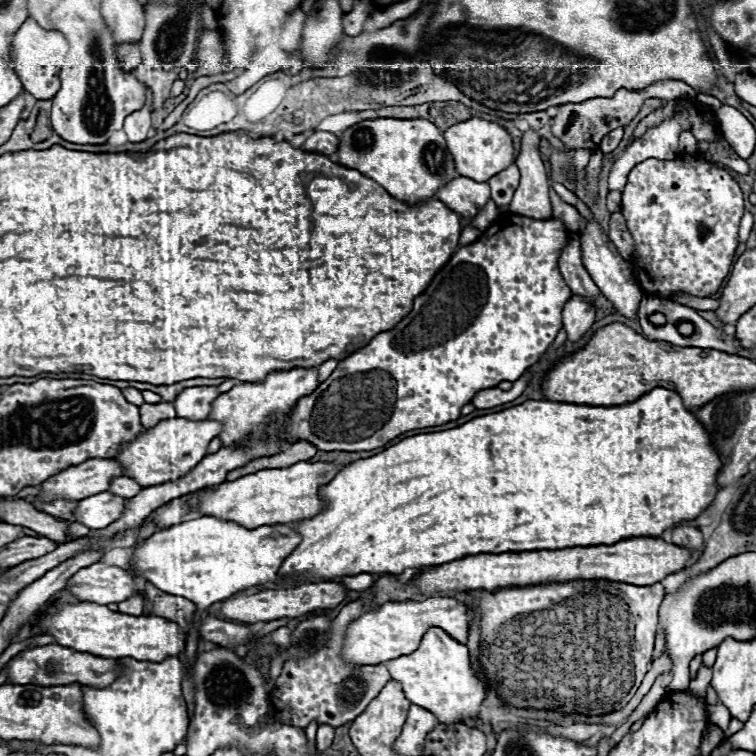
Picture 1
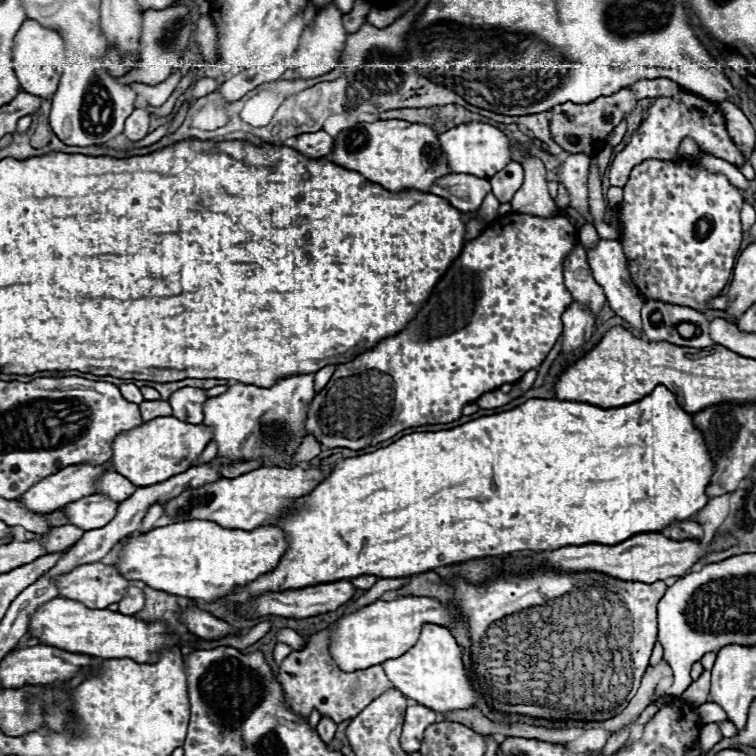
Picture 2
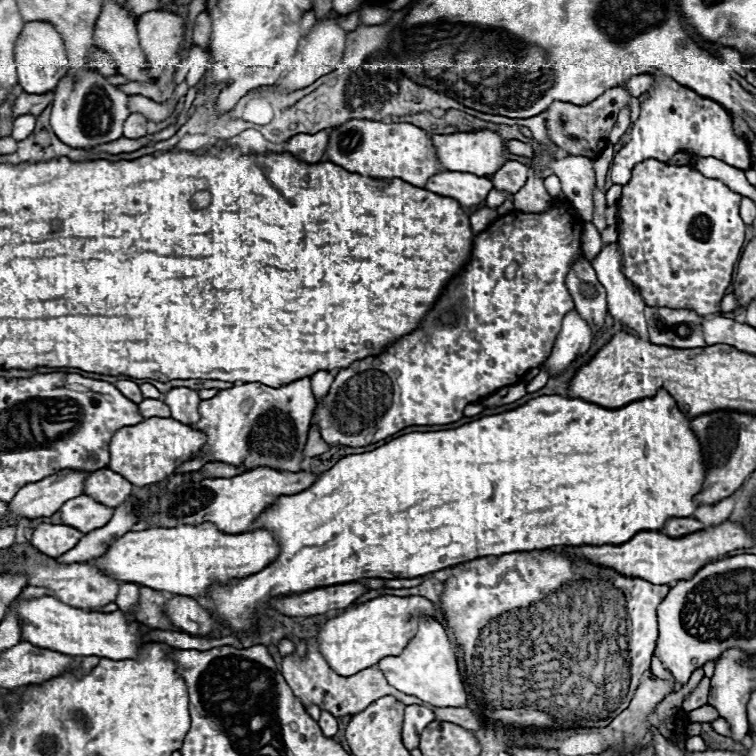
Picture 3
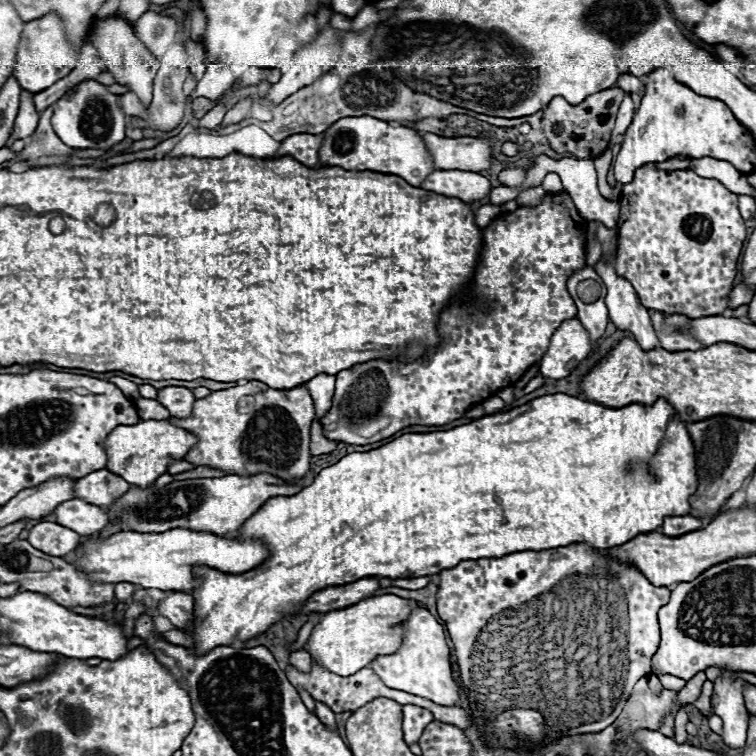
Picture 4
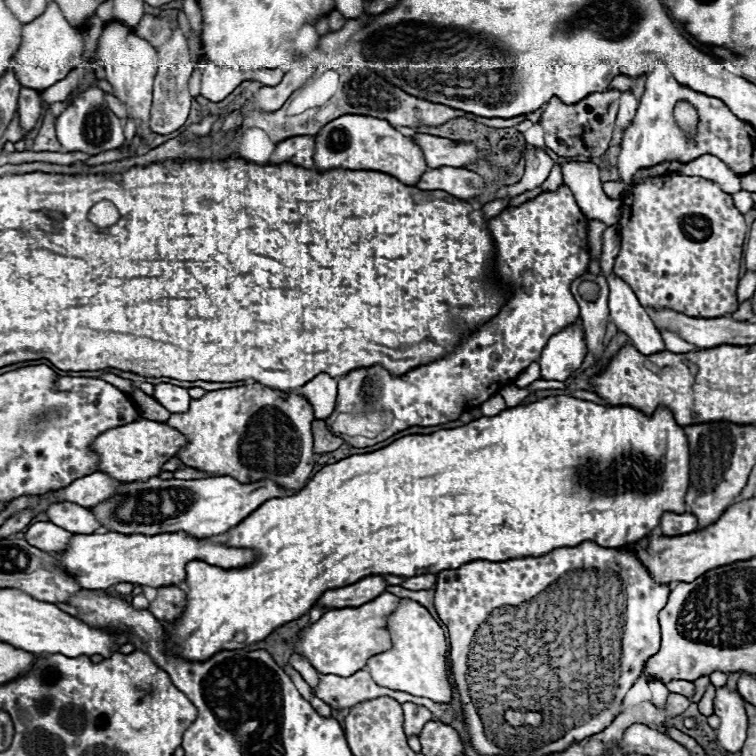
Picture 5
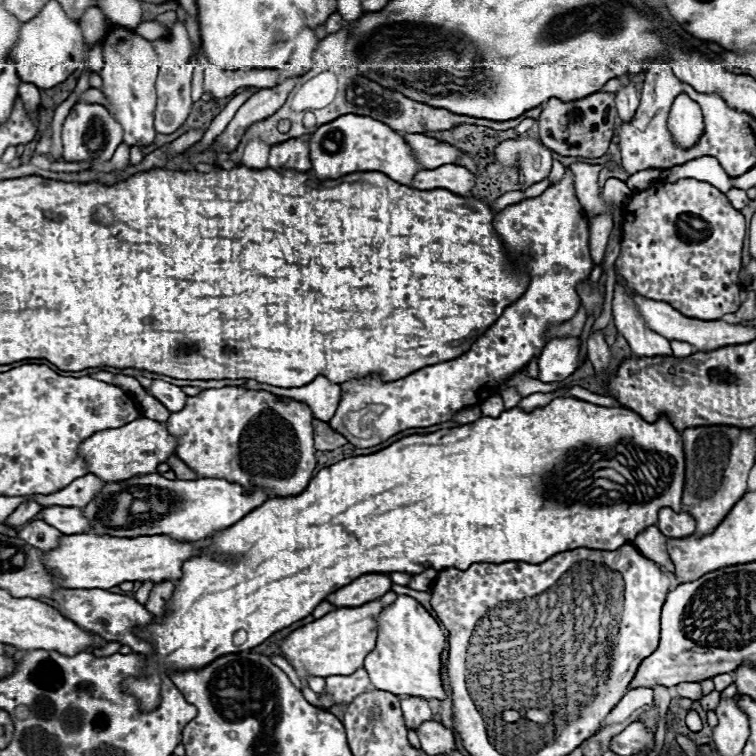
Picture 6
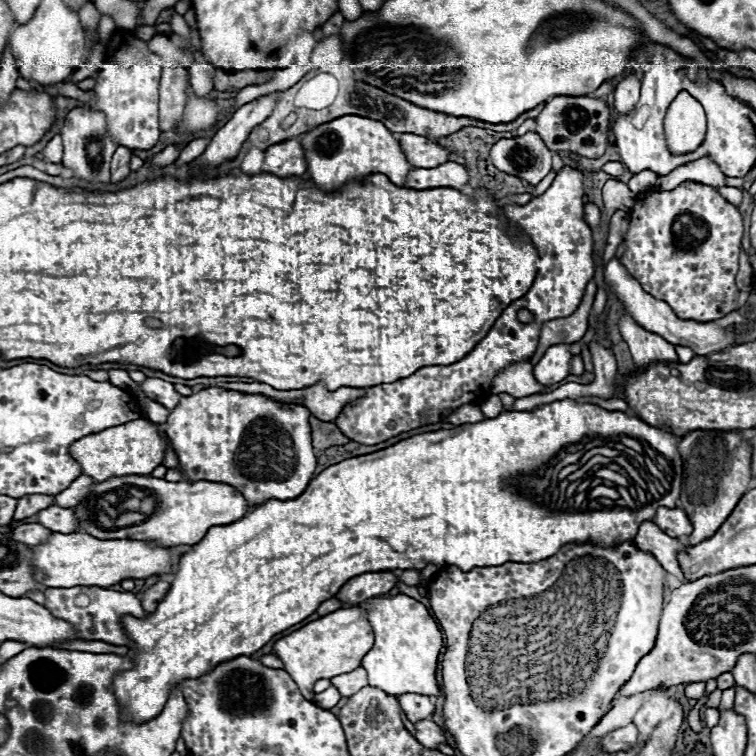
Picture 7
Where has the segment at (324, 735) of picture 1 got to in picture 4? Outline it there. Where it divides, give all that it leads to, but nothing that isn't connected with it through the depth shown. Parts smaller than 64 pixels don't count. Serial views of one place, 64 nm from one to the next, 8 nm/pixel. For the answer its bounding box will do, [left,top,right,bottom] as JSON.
[316,702,336,726]

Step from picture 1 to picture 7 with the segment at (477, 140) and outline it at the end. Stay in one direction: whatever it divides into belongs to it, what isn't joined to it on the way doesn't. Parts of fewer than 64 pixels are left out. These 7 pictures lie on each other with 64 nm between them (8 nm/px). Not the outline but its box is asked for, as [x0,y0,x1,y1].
[398,134,450,168]

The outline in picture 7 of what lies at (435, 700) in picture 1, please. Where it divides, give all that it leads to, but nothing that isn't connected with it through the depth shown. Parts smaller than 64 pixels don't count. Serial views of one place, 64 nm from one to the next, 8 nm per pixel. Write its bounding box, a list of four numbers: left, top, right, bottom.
[358,594,444,696]

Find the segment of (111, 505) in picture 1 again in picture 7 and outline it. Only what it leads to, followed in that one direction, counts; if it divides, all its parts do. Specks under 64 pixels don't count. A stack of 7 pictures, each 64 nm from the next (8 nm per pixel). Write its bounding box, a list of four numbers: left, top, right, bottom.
[36,504,76,534]

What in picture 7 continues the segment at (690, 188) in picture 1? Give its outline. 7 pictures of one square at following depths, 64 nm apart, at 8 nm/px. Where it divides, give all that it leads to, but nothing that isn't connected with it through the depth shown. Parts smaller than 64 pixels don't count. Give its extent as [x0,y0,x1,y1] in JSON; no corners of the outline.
[620,182,744,322]

